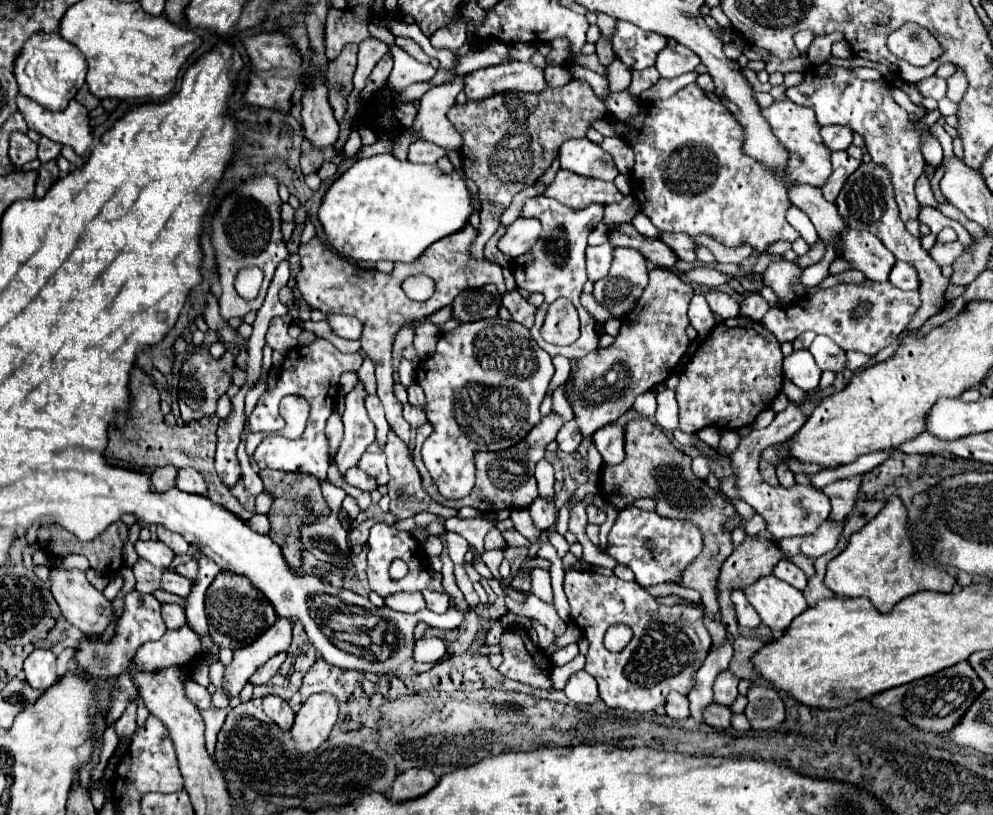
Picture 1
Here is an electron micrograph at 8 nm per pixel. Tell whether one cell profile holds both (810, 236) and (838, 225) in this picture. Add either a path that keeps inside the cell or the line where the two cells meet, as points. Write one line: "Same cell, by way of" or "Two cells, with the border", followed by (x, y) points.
Two cells, with the border (791, 205), (797, 206), (807, 214), (819, 237)

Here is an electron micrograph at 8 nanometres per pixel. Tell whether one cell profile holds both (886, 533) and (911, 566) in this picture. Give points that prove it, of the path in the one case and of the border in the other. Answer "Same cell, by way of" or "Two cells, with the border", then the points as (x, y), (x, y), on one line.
Same cell, by way of (908, 565)

